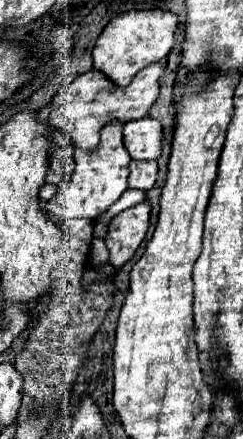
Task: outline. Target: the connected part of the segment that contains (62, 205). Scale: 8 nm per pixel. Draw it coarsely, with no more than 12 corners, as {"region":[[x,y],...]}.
{"region":[[123,121],[95,149],[75,147],[69,183],[47,211],[97,219],[127,189]]}

